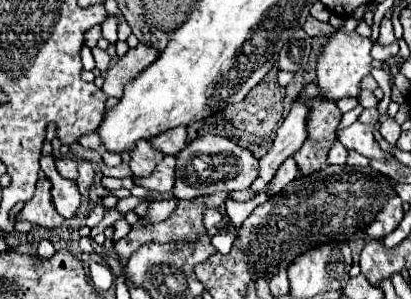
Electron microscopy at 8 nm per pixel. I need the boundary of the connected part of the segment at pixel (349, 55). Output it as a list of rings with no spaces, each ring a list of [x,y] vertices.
[[[335,32],[329,42],[323,46],[323,52],[317,62],[317,84],[325,92],[325,96],[333,102],[345,98],[345,96],[359,96],[361,92],[361,80],[371,74],[373,58],[371,58],[373,42],[369,38],[359,36],[357,32],[343,34]]]

